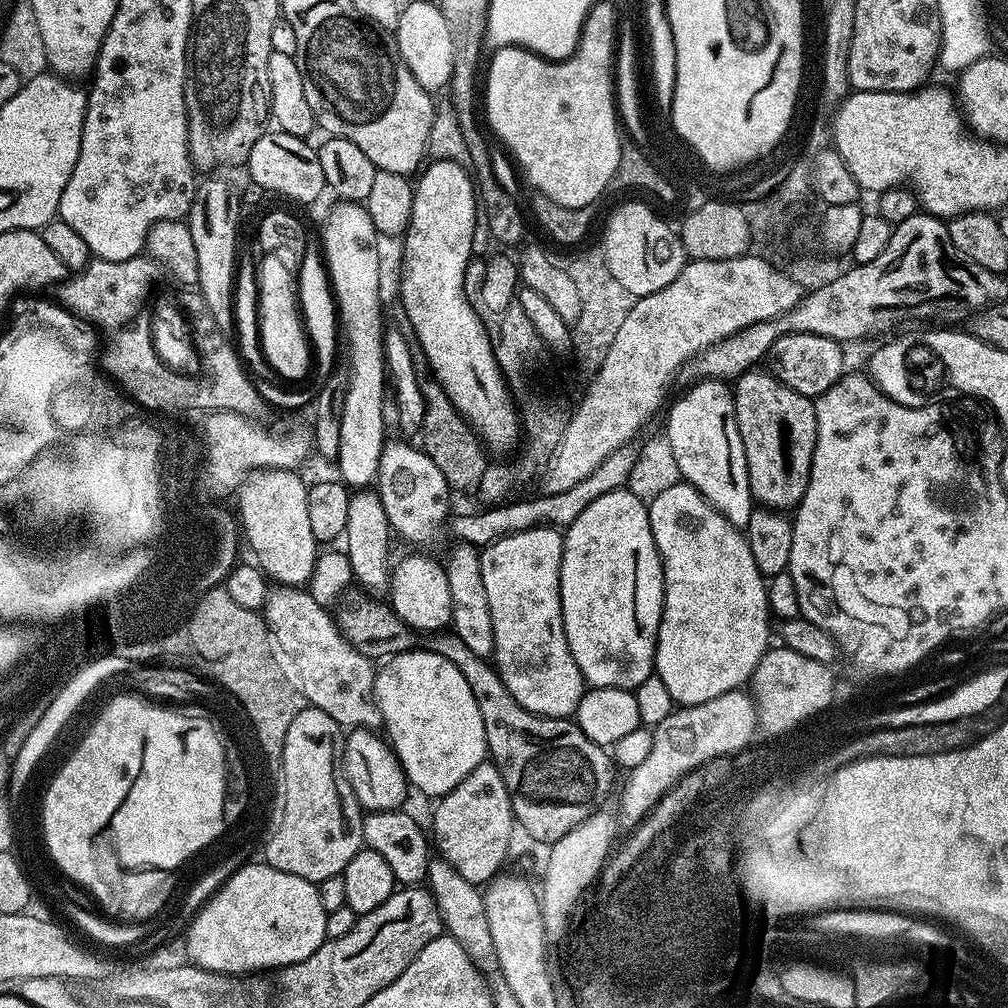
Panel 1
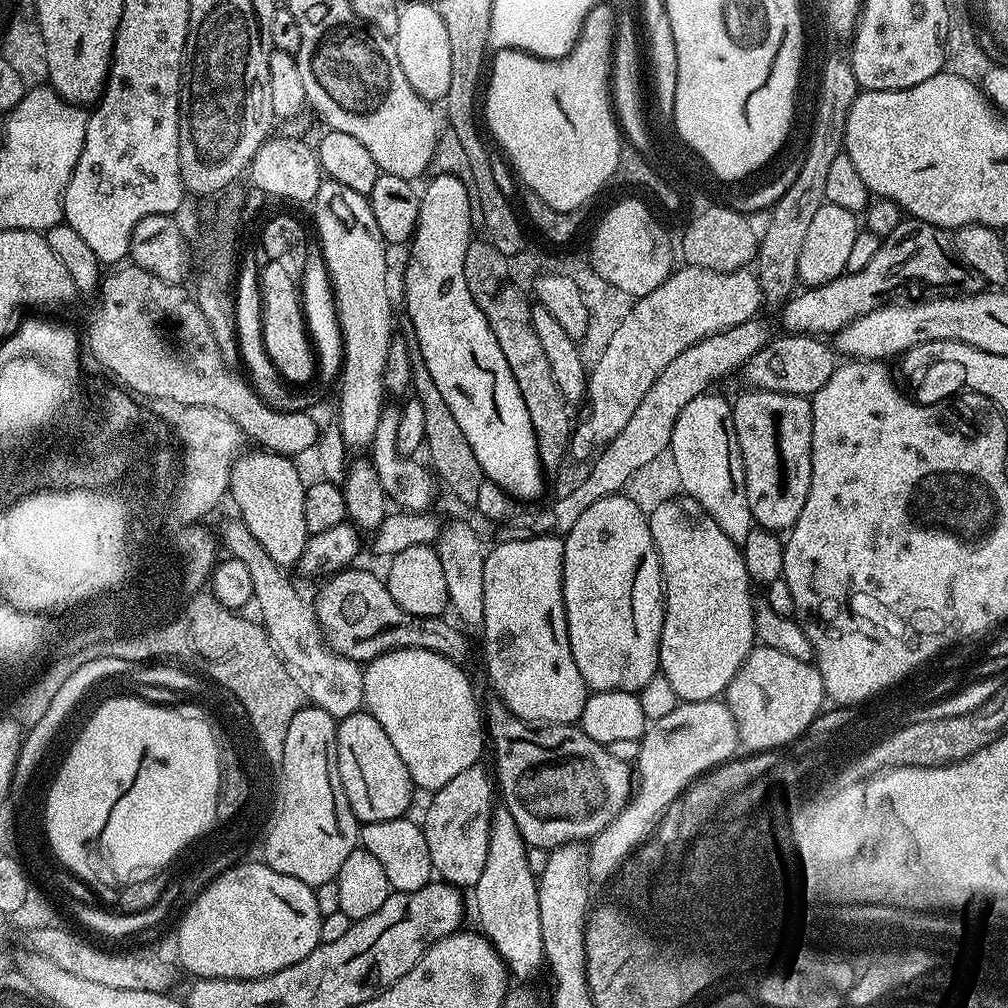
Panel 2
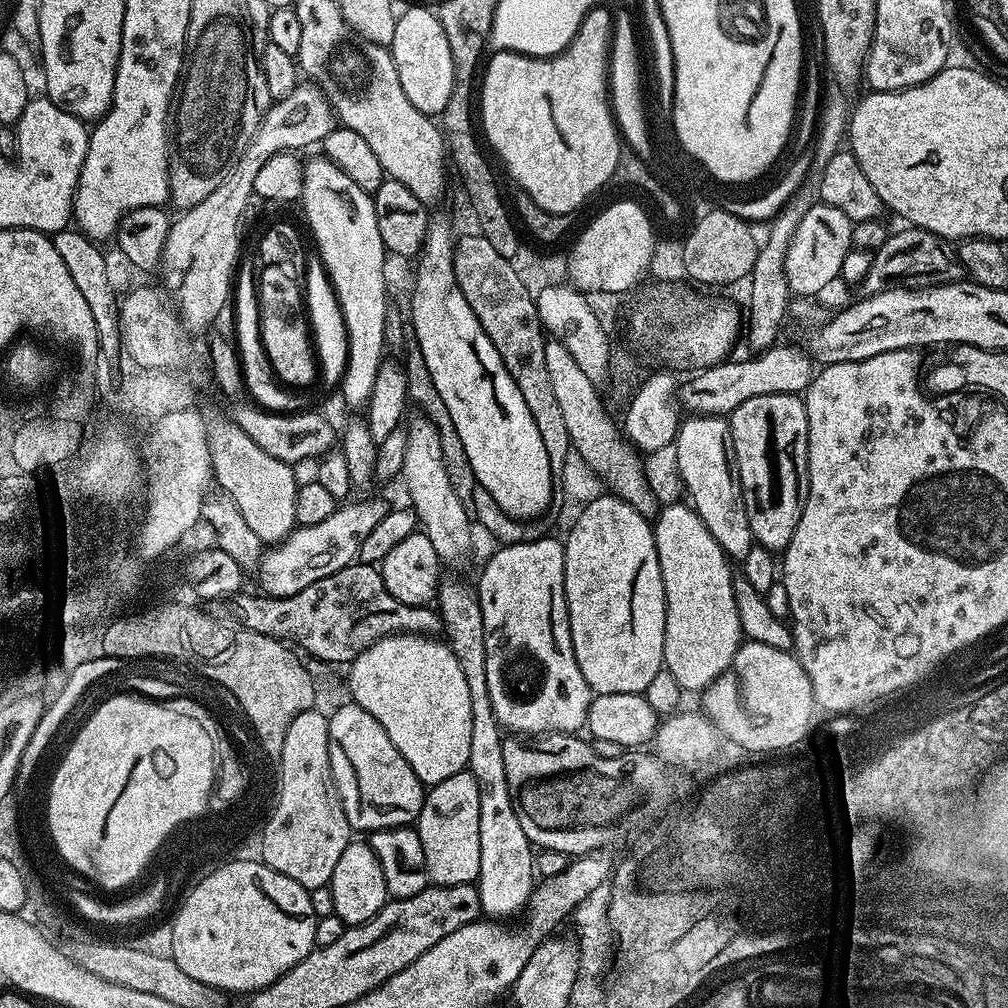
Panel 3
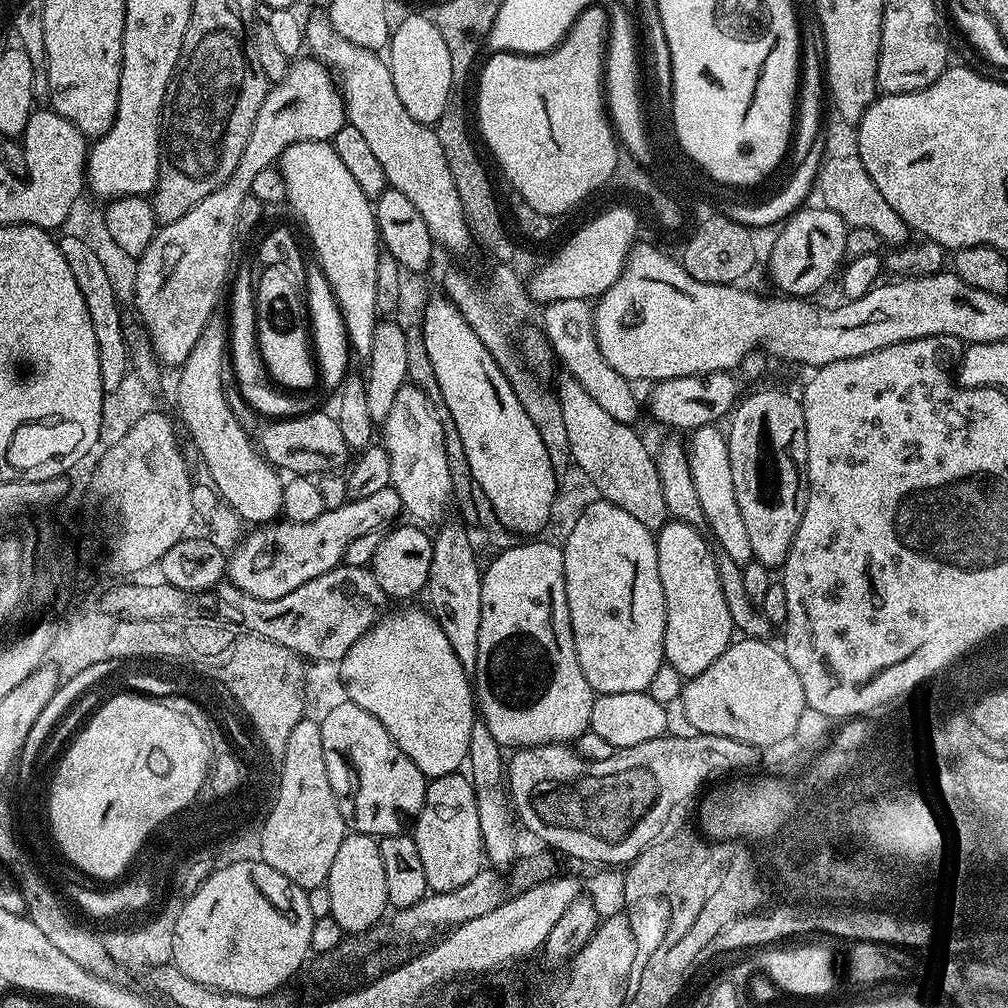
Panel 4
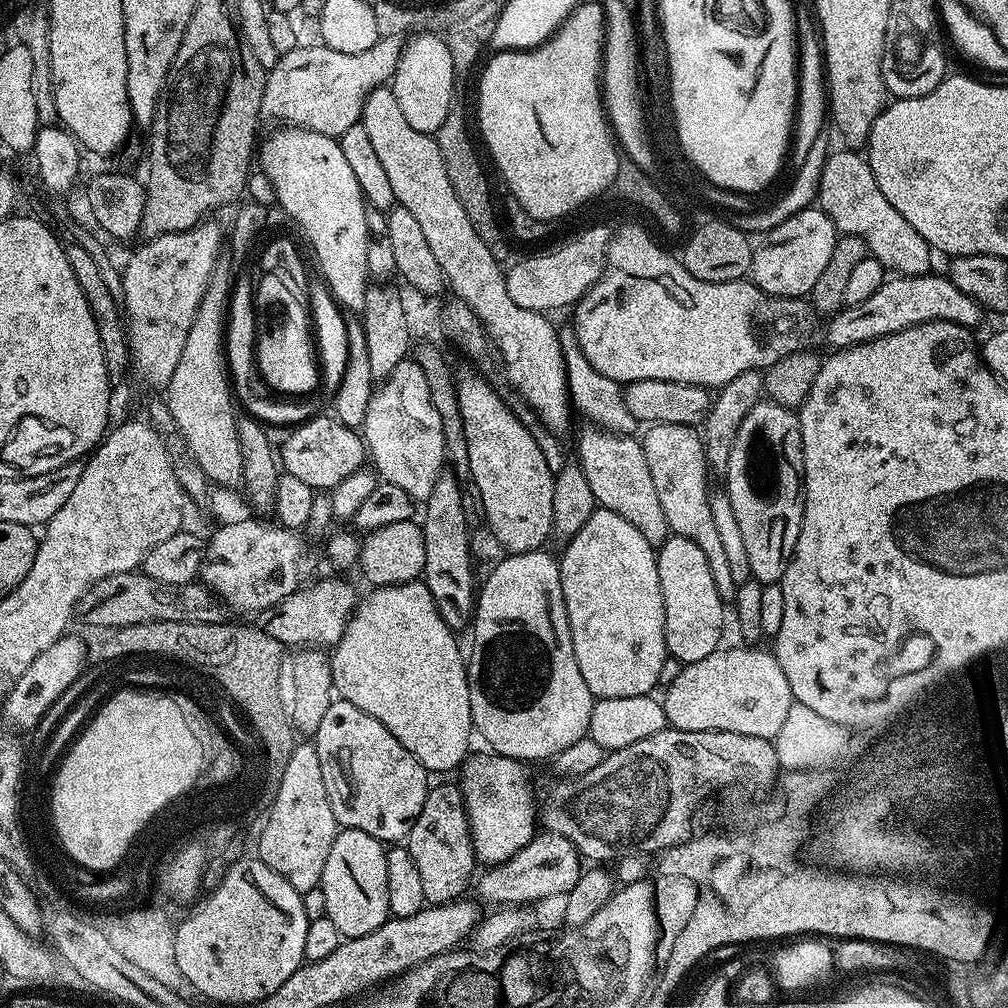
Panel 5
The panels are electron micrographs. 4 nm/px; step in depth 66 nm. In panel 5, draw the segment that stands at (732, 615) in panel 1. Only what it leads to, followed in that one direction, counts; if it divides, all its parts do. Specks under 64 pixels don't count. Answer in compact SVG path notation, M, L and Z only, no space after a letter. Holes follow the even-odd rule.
M669 535L656 553L658 562L658 582L662 586L662 602L664 603L664 637L668 647L668 655L678 658L681 665L699 662L712 651L721 647L720 635L724 632L724 610L726 603L718 596L713 575L710 574L709 563L702 551L689 538Z

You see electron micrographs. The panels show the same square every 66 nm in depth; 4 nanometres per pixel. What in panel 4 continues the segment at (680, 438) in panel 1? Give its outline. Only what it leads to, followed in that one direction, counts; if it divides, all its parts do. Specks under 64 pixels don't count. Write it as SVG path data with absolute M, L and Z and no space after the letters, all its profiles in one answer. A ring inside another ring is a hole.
M716 426L695 429L691 436L692 441L687 441L686 444L688 465L690 476L694 478L694 487L698 490L698 499L702 506L707 531L710 536L710 531L712 531L711 539L715 547L721 553L729 555L731 561L741 566L753 563L750 534L746 531L746 521L742 519L742 510L738 510L738 497L734 494L734 478L730 474L728 437Z

